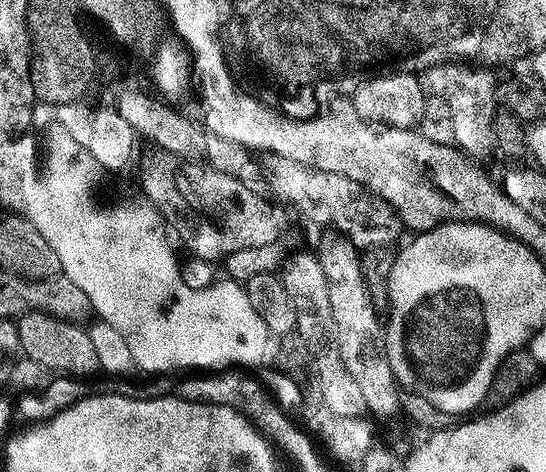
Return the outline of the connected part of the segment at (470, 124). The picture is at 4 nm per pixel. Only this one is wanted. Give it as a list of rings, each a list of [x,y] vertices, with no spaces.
[[[448,64],[434,66],[422,71],[421,81],[426,93],[430,96],[441,96],[449,108],[451,124],[449,134],[456,138],[458,149],[472,159],[487,158],[495,145],[495,115],[497,103],[495,101],[495,87],[497,78],[490,74],[492,71],[474,70],[471,64]]]

